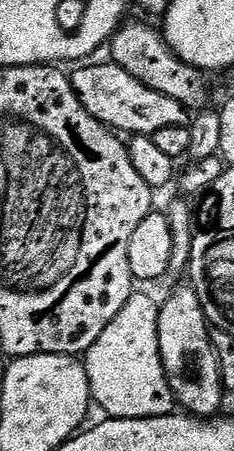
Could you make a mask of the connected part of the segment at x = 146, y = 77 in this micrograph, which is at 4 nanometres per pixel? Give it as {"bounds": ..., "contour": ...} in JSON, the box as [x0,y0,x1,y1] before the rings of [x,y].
{"bounds":[107,21,210,112],"contour":[[[126,21],[117,29],[107,43],[108,57],[116,66],[123,68],[123,72],[131,72],[139,84],[147,84],[155,92],[163,92],[163,96],[171,96],[190,112],[201,112],[210,105],[209,90],[205,87],[206,75],[196,66],[189,66],[181,61],[168,46],[162,35],[157,34],[149,26],[141,22]]]}

